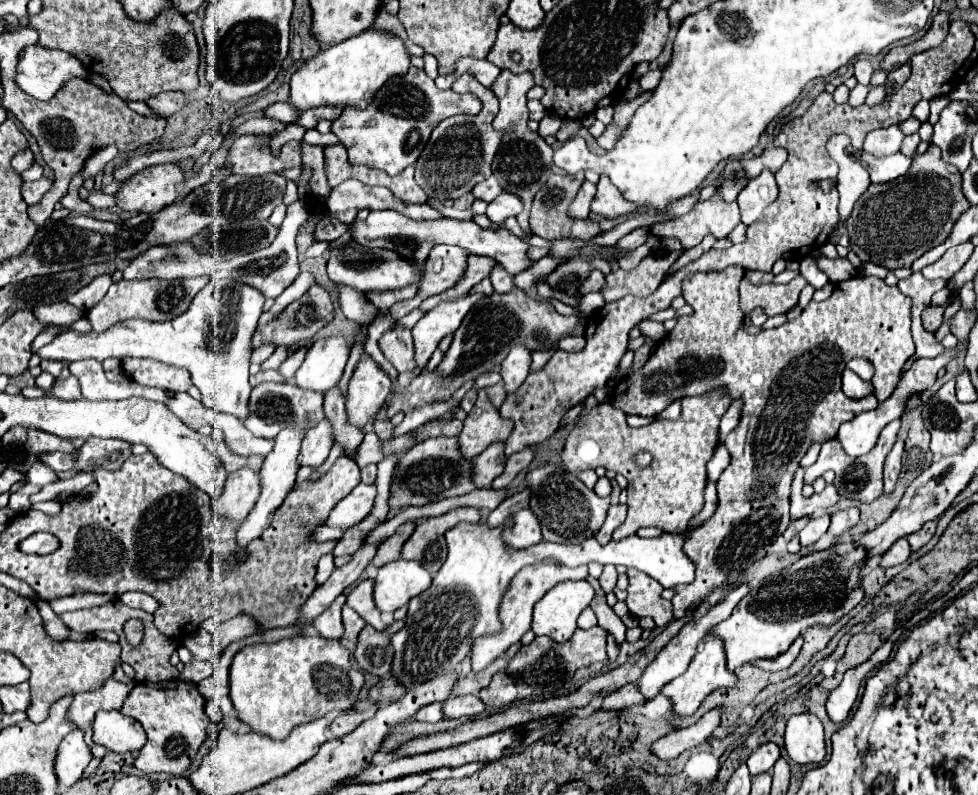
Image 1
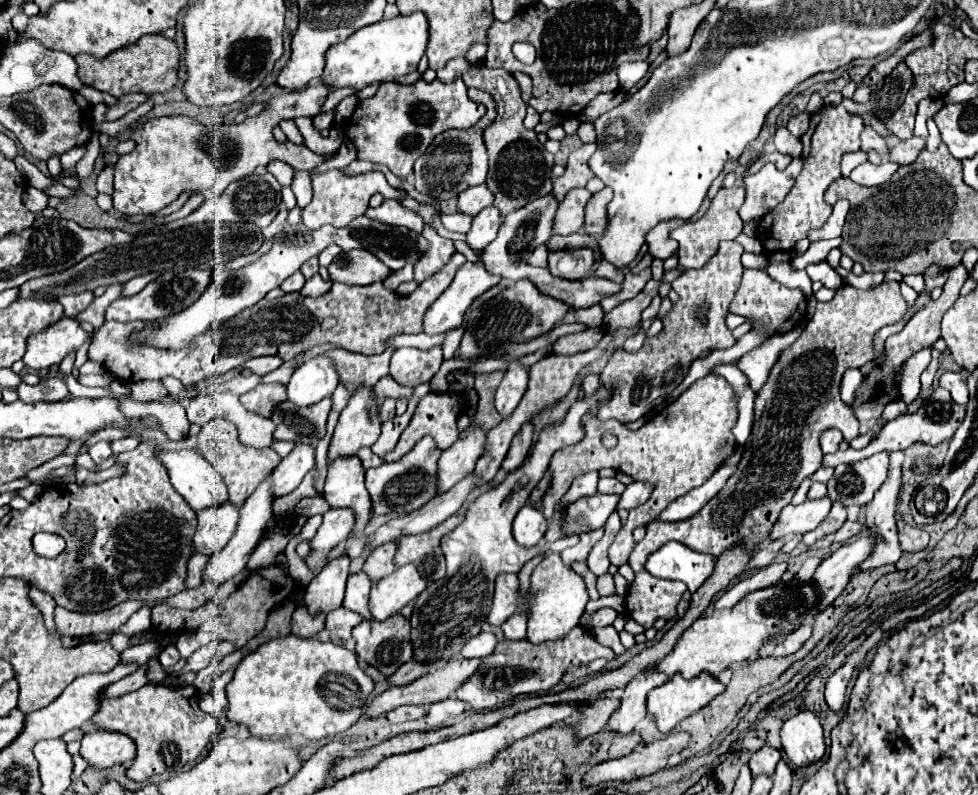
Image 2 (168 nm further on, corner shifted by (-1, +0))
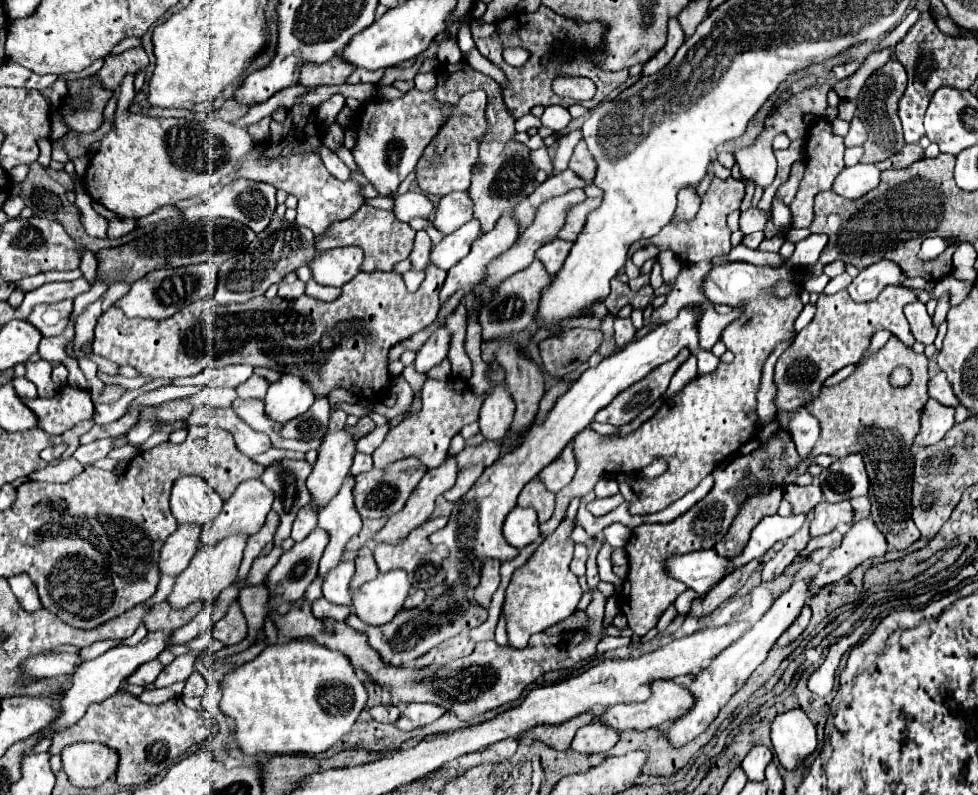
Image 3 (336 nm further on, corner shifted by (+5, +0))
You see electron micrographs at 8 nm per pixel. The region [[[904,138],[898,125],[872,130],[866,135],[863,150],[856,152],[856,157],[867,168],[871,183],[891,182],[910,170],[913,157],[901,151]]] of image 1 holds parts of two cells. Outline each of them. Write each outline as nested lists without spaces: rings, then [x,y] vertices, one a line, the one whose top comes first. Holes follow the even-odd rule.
[[[898,125],[872,130],[866,135],[863,150],[877,156],[890,155],[901,151],[904,134]]]
[[[864,150],[856,152],[861,165],[867,168],[871,183],[886,183],[906,175],[912,167],[913,157],[902,151],[890,155],[877,156]]]

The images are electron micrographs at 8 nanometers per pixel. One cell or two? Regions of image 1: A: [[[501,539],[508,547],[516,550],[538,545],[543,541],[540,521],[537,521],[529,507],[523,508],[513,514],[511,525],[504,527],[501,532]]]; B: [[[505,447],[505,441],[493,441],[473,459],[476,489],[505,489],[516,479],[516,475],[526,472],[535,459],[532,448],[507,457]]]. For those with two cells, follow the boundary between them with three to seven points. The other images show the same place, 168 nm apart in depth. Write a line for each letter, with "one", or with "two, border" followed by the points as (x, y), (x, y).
A: one
B: two, border (507, 457), (503, 469), (491, 482), (491, 486)

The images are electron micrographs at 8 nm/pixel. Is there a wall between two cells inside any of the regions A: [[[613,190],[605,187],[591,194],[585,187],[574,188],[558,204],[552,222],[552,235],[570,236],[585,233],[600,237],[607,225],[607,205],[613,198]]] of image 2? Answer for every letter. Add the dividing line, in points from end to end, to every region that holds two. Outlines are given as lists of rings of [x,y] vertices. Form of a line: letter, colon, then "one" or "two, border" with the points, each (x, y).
A: two, border (591, 194), (584, 205), (583, 223), (581, 225), (583, 231)

